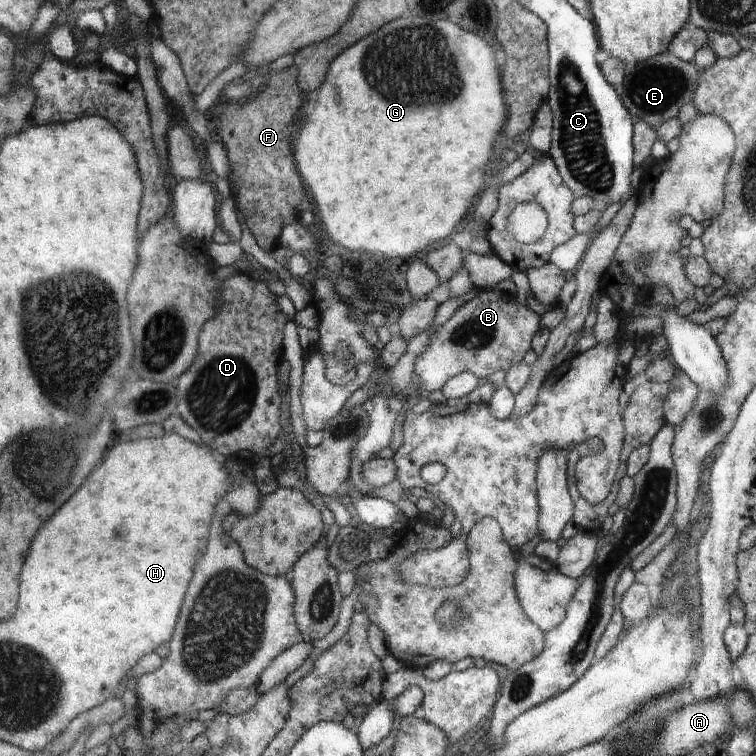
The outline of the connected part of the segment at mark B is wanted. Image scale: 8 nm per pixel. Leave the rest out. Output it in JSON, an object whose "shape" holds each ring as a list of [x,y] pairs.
{"shape":[[[481,289],[431,338],[427,352],[416,360],[415,378],[420,378],[428,391],[441,391],[451,378],[464,372],[472,372],[482,380],[499,369],[509,372],[513,366],[521,364],[527,350],[531,350],[533,336],[543,327],[541,315],[524,302],[519,304],[513,296]]]}

